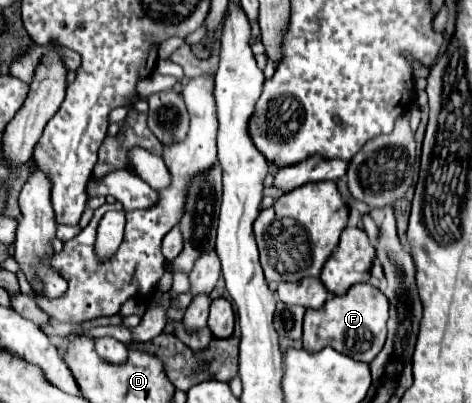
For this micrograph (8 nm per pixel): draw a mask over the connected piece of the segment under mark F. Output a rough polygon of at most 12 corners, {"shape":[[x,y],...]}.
{"shape":[[367,282],[307,308],[303,346],[369,364],[389,300]]}

